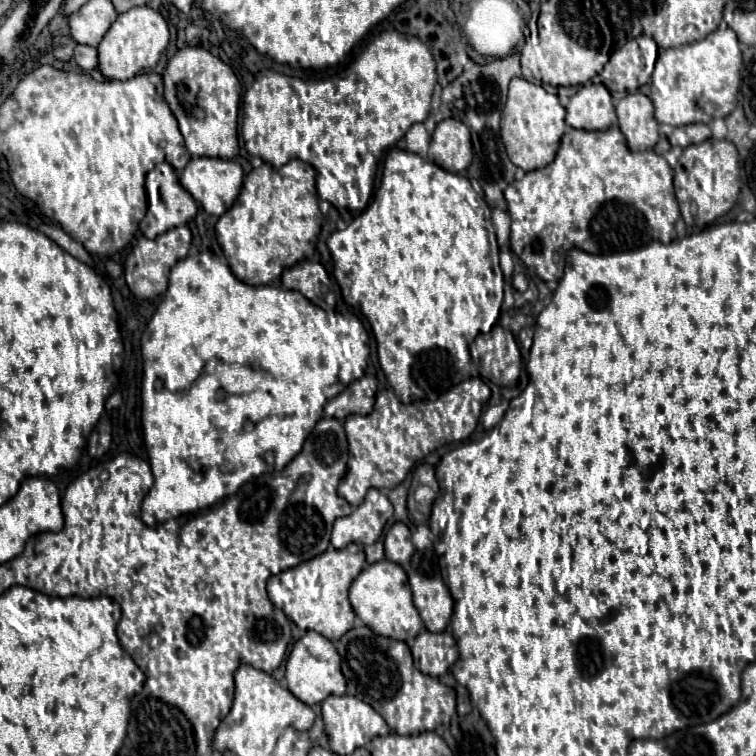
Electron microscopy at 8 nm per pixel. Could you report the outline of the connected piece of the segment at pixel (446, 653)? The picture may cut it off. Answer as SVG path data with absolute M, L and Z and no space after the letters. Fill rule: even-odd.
M422 630L411 647L414 666L428 676L442 676L448 666L452 666L458 658L456 640L450 632L428 632ZM446 648L446 650L444 650Z

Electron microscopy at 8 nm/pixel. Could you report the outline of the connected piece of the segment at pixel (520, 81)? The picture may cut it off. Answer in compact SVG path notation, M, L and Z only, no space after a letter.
M514 78L510 82L508 100L500 120L500 136L510 160L524 172L548 166L558 152L560 138L566 128L564 114L566 110L556 94L546 92L540 84L532 84L524 78Z

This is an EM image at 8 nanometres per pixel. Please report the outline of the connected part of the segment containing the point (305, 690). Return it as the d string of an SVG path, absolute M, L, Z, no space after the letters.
M306 632L292 648L286 660L285 678L288 690L304 704L318 704L330 695L346 694L347 682L342 676L342 658L336 648L318 632Z

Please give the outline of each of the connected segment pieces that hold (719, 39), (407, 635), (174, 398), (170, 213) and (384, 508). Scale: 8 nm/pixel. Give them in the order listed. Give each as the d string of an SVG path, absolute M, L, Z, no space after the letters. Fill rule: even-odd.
M720 28L708 34L704 40L668 48L658 54L656 68L650 82L650 100L654 104L654 116L660 124L686 126L694 122L710 122L712 118L724 118L736 108L736 94L740 88L742 52L734 30ZM706 102L716 104L714 116L706 116L702 106Z
M390 560L374 562L358 574L358 578L350 586L350 604L358 614L358 618L376 634L406 642L412 640L422 630L422 620L412 602L412 592L406 572Z
M212 252L188 256L180 260L178 266L172 268L168 290L142 334L142 360L144 360L142 364L144 366L142 366L142 382L140 382L142 384L140 386L140 400L142 400L140 422L142 422L144 444L150 456L150 468L154 474L154 486L150 488L148 496L142 502L142 520L148 526L154 526L156 522L166 522L180 514L190 514L206 506L212 506L214 502L234 494L246 480L260 476L264 472L282 470L302 450L302 444L314 428L314 418L316 422L322 418L324 404L330 398L338 396L338 392L346 390L346 386L352 380L358 380L360 376L364 376L368 364L368 334L362 322L354 314L350 314L342 297L338 298L332 310L325 311L314 306L312 302L308 302L296 290L280 290L273 285L248 286L240 282L230 272L228 264L220 262Z
M160 162L152 172L148 172L145 188L148 208L144 220L140 222L140 230L144 232L146 238L156 238L158 234L162 234L166 230L187 224L190 218L196 214L196 210L198 210L196 200L180 186L178 174L176 174L176 170L168 162Z
M372 488L364 502L344 518L338 518L334 522L332 530L332 546L344 548L350 542L356 544L374 544L382 532L386 522L392 516L392 504L390 500L376 488Z

